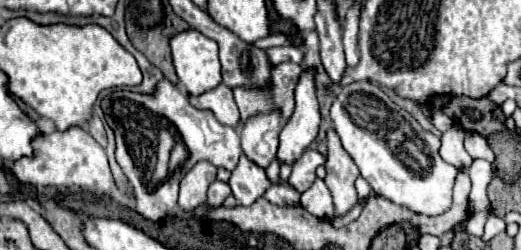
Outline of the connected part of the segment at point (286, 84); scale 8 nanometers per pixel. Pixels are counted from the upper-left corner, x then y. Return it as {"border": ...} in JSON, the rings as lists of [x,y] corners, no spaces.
{"border":[[[282,62],[272,66],[270,78],[266,86],[258,88],[234,88],[234,100],[240,110],[238,128],[246,124],[252,116],[280,112],[282,120],[288,120],[294,112],[294,86],[298,82],[298,74],[302,72],[300,64]]]}

